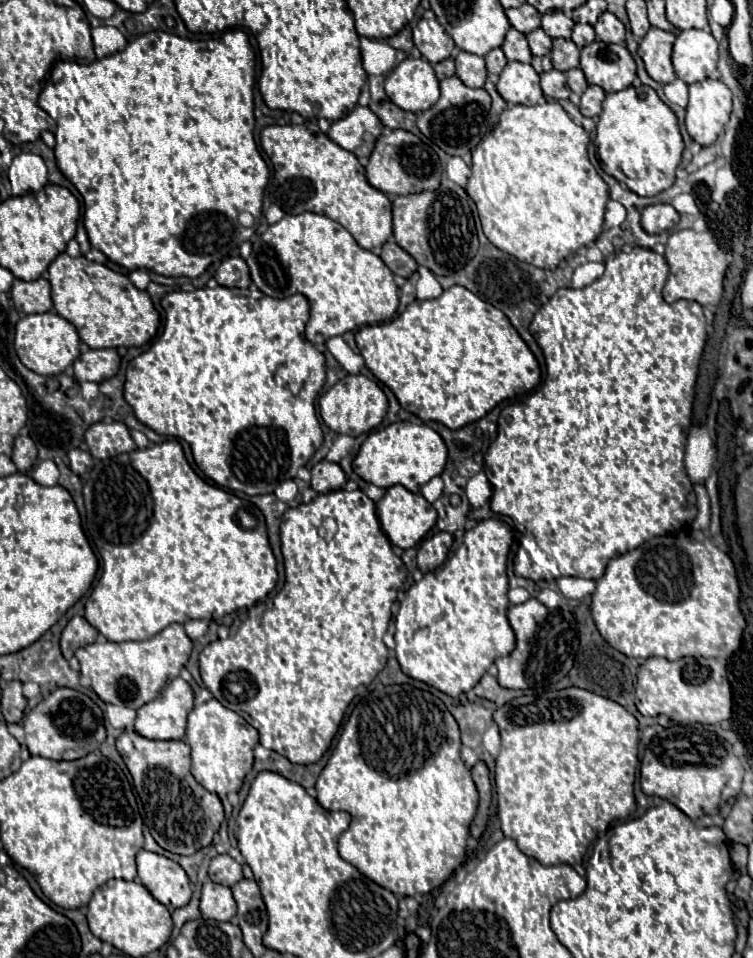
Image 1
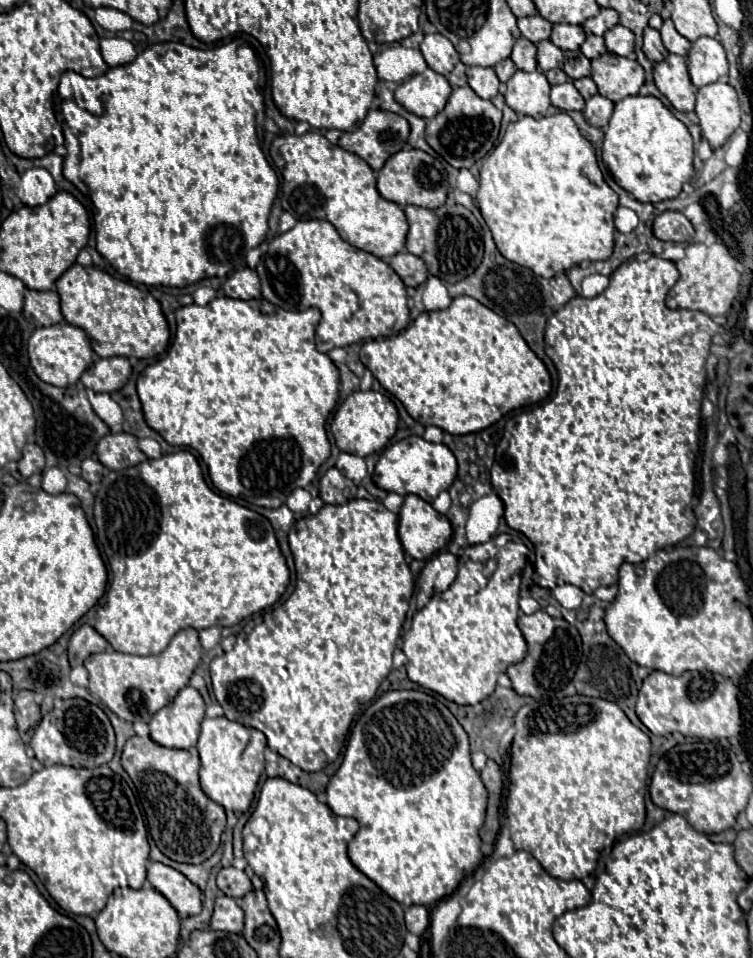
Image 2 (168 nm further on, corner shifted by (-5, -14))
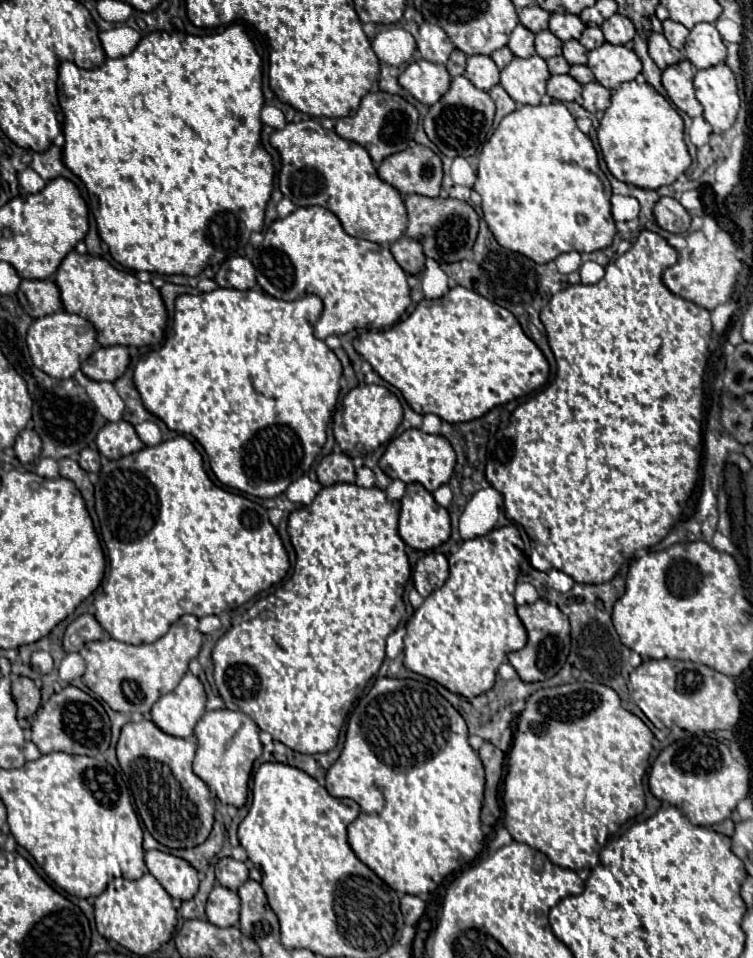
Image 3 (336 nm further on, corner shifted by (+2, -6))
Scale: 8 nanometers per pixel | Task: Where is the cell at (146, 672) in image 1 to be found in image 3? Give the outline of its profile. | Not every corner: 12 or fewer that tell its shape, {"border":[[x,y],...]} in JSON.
{"border":[[181,616],[153,644],[87,642],[83,684],[117,712],[145,714],[199,654]]}

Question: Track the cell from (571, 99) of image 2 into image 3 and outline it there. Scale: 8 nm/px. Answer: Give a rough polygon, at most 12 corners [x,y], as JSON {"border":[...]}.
{"border":[[569,74],[551,76],[547,94],[561,102],[581,98],[583,86]]}

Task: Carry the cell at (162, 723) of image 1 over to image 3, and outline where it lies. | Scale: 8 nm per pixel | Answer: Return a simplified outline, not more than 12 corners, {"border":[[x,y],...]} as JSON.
{"border":[[187,672],[161,696],[153,722],[167,734],[191,738],[207,694]]}

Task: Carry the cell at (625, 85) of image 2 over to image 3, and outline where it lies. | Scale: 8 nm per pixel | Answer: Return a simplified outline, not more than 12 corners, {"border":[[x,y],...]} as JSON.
{"border":[[609,42],[589,52],[587,66],[609,90],[635,80],[641,60]]}

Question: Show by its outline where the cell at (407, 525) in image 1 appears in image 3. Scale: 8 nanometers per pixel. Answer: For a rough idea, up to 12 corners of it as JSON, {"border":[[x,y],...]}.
{"border":[[419,482],[401,498],[399,534],[415,550],[451,536],[449,512]]}

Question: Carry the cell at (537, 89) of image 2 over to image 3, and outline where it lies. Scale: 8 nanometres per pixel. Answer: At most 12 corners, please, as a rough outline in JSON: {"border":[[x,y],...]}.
{"border":[[541,56],[513,58],[501,86],[537,106],[551,74]]}

